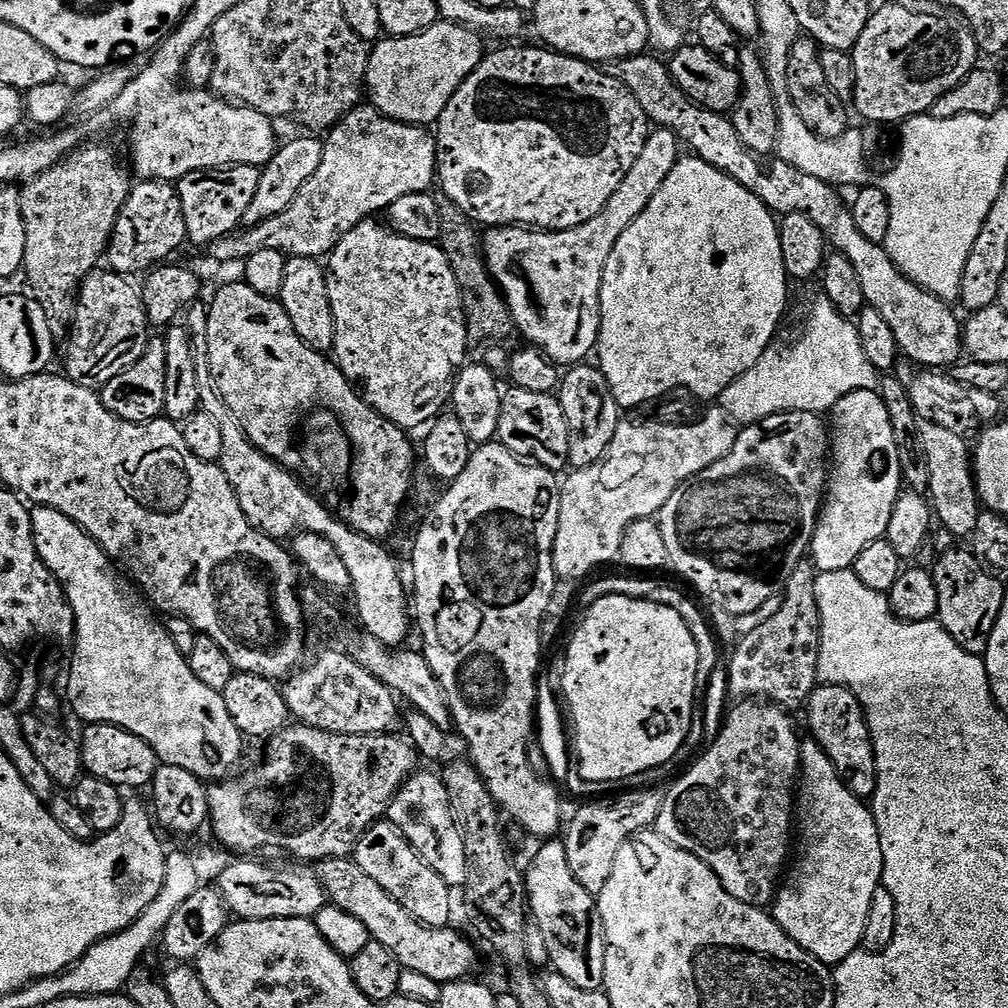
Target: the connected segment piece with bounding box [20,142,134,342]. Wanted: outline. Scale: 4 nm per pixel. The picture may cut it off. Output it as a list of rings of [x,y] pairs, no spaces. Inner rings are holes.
[[[85,143],[83,146],[71,152],[66,159],[54,165],[46,174],[42,174],[38,178],[28,181],[27,184],[20,188],[20,201],[22,202],[22,222],[26,226],[26,258],[24,259],[24,267],[22,269],[23,279],[28,279],[31,295],[42,306],[42,310],[46,310],[46,322],[50,322],[50,334],[57,342],[64,342],[69,339],[72,331],[72,323],[76,317],[76,301],[80,291],[81,281],[85,280],[90,273],[97,271],[101,267],[102,261],[105,259],[108,251],[108,243],[112,237],[114,230],[114,222],[118,222],[118,214],[122,210],[122,206],[126,206],[128,195],[132,193],[134,187],[134,176],[127,167],[120,165],[120,160],[116,157],[116,152],[112,148],[107,148],[104,144]]]

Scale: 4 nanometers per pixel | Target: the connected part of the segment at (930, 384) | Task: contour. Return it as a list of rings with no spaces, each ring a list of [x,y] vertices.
[[[920,370],[912,377],[912,405],[917,415],[932,419],[948,429],[954,430],[965,438],[991,428],[1001,419],[1001,397],[990,390],[978,390],[975,386],[966,386],[966,382],[958,382],[944,370]]]

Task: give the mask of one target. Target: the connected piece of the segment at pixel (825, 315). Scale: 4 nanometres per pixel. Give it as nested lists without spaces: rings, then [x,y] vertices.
[[[817,298],[792,348],[766,349],[746,374],[726,386],[718,400],[737,425],[747,426],[783,412],[827,413],[846,394],[863,388],[879,389],[881,379],[881,373],[862,354],[855,323],[834,310],[828,300]]]

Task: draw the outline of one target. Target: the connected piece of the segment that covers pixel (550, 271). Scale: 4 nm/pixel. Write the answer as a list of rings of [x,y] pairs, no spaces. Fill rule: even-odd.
[[[656,128],[649,131],[638,162],[634,162],[622,186],[614,190],[614,198],[590,222],[565,232],[492,226],[483,233],[484,261],[506,298],[516,332],[524,335],[531,347],[541,348],[555,364],[575,366],[595,353],[600,337],[600,291],[606,262],[610,262],[610,254],[614,254],[614,246],[618,246],[626,226],[650,206],[650,198],[658,194],[658,186],[666,182],[681,156],[676,135]]]

